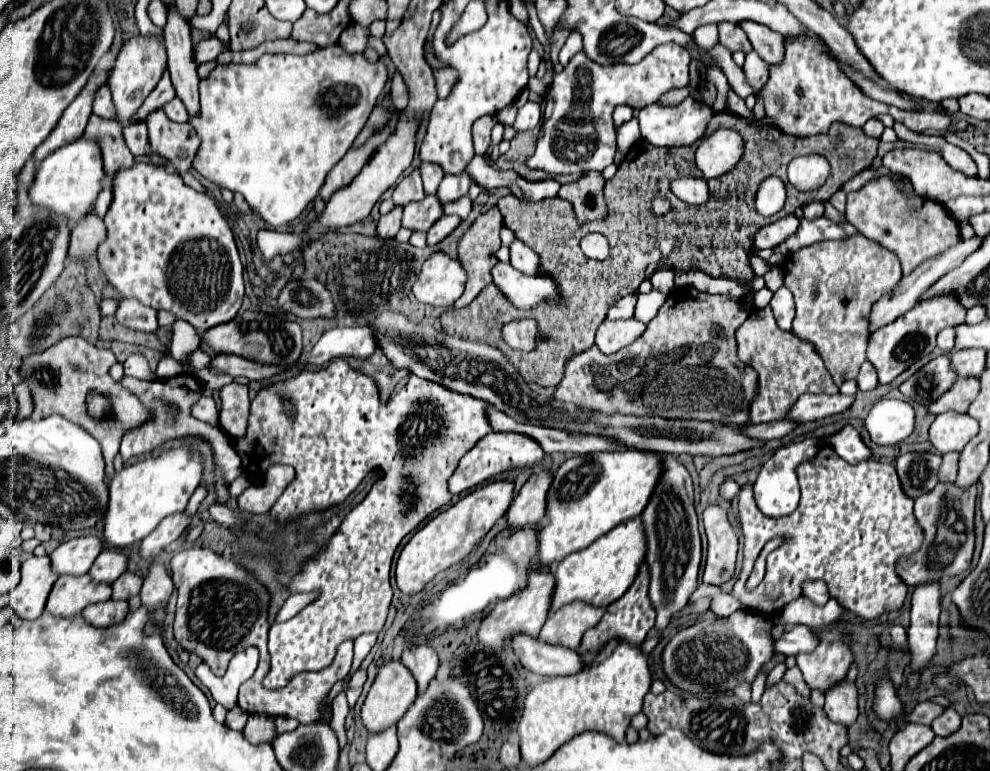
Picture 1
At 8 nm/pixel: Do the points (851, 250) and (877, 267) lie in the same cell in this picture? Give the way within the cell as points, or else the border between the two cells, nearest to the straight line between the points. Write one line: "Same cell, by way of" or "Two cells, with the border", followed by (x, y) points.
Same cell, by way of (846, 260), (855, 262)

